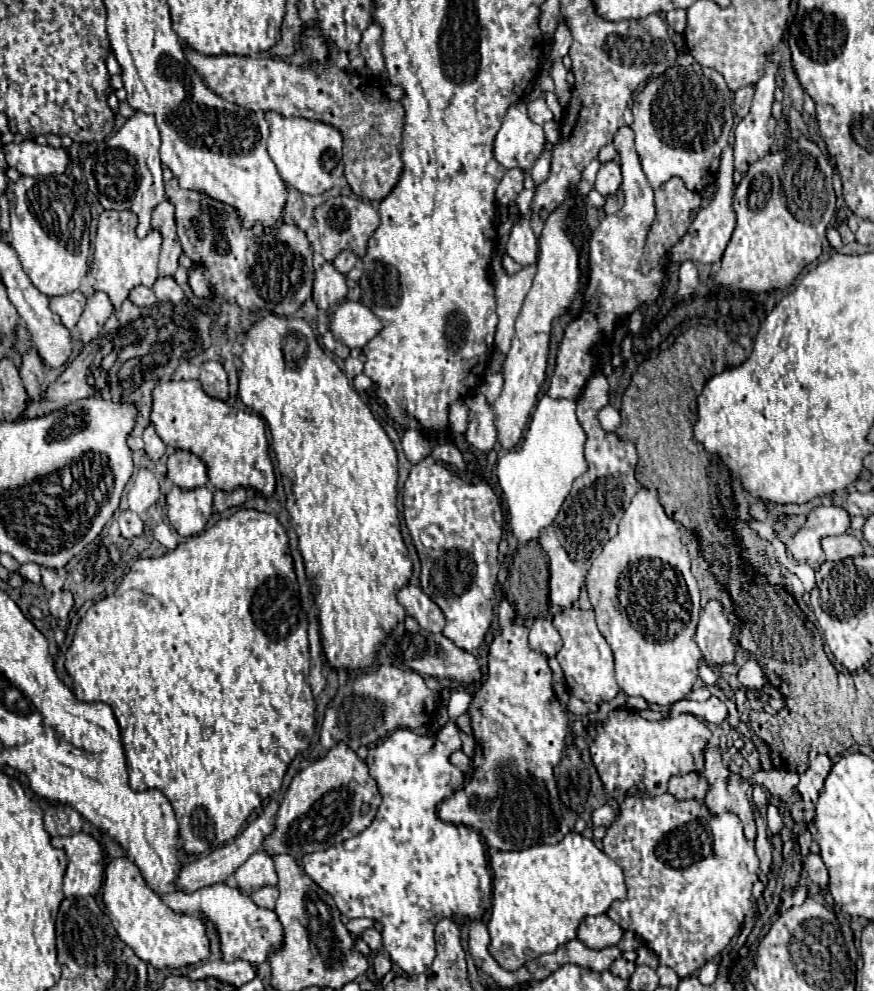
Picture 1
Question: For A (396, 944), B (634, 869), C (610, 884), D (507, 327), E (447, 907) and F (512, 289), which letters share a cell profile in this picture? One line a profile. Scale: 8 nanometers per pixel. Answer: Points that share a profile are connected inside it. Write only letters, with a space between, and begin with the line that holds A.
A E
B
C
D F

